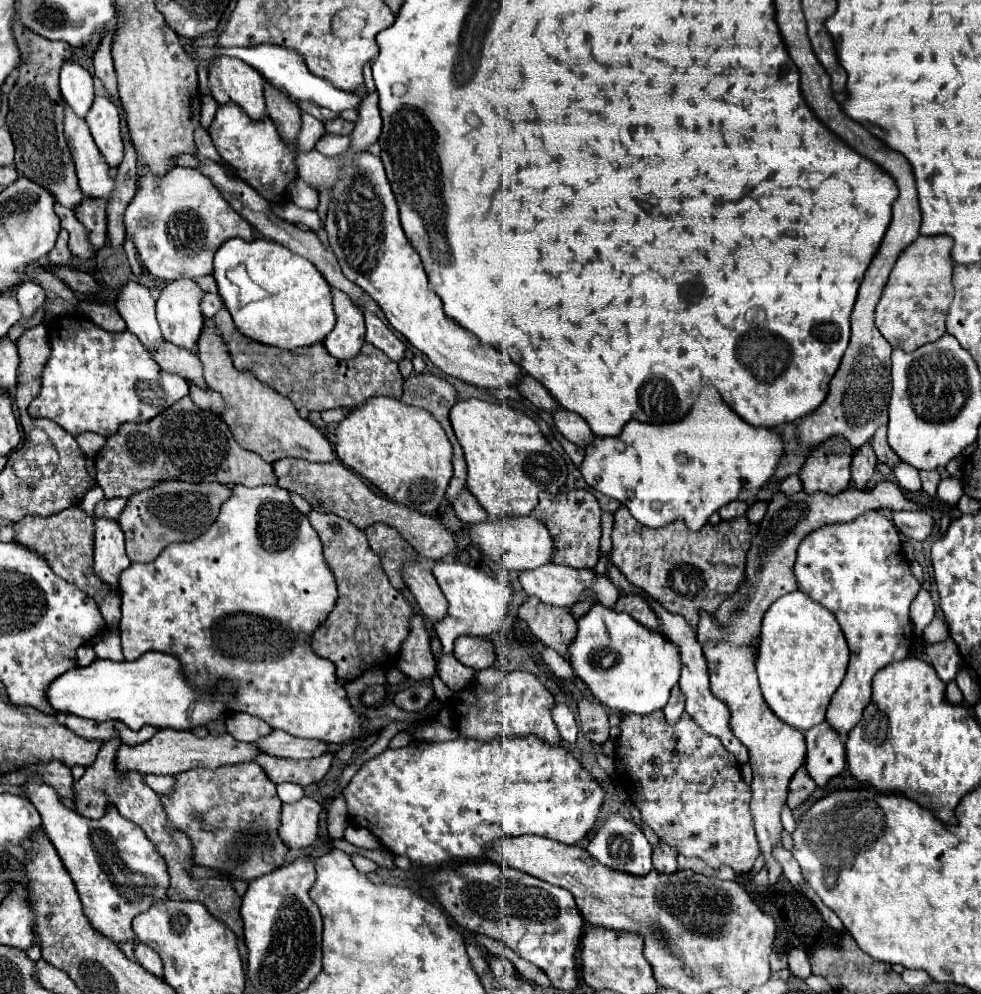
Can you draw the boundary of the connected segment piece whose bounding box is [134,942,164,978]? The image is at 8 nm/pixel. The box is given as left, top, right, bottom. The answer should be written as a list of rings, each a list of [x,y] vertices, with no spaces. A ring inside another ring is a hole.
[[[136,942],[136,948],[134,948],[134,954],[140,962],[140,966],[144,966],[144,970],[148,970],[150,974],[154,974],[156,978],[164,978],[164,964],[162,964],[162,958],[148,946]]]

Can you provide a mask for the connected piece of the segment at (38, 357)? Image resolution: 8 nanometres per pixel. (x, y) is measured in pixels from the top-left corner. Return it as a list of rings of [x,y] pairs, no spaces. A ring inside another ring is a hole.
[[[40,322],[38,326],[24,330],[16,346],[20,354],[16,404],[20,410],[20,404],[26,408],[38,396],[40,386],[42,386],[42,370],[50,358],[50,342],[48,342],[46,324]]]

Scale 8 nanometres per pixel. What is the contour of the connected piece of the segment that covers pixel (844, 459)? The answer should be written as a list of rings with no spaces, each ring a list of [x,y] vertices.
[[[830,436],[826,442],[818,444],[812,448],[806,456],[806,462],[802,466],[802,472],[798,474],[800,480],[804,482],[804,490],[808,492],[828,492],[828,494],[838,494],[838,490],[844,490],[850,484],[850,464],[852,464],[852,452],[854,448],[844,436]]]

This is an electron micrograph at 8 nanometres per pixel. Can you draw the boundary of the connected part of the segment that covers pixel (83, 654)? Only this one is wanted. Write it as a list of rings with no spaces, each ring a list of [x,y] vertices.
[[[84,644],[80,650],[78,650],[78,666],[88,666],[94,662],[94,650],[92,650],[92,644]]]

